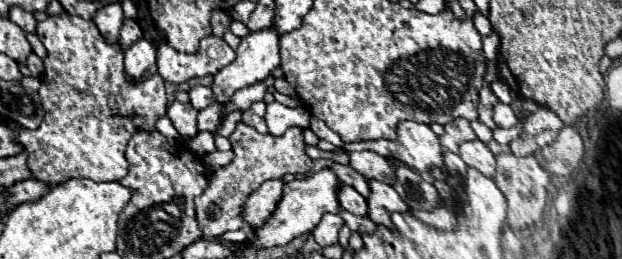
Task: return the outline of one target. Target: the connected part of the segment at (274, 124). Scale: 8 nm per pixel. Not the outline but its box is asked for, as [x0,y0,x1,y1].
[265,101,311,137]

